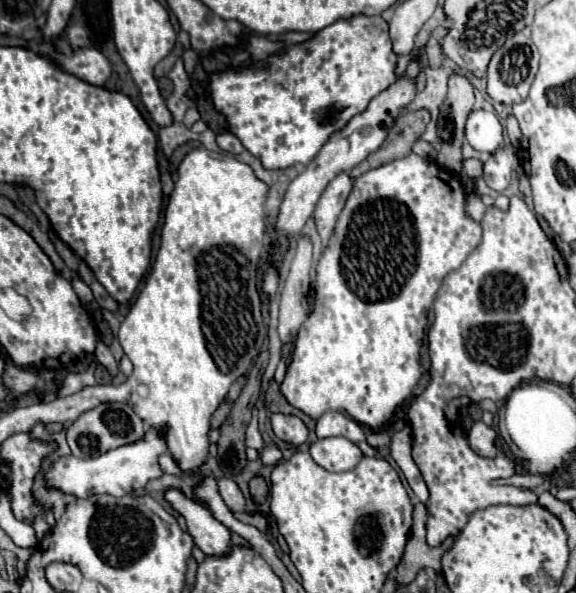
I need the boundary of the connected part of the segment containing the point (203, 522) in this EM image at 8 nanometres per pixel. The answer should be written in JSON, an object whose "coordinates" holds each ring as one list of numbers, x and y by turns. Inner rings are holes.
{"coordinates":[[167,489,165,497,175,507,175,511,187,519,189,535,207,557,223,557,227,551,231,551,231,531,213,519,213,515,203,505,191,497,185,497,177,489]]}

